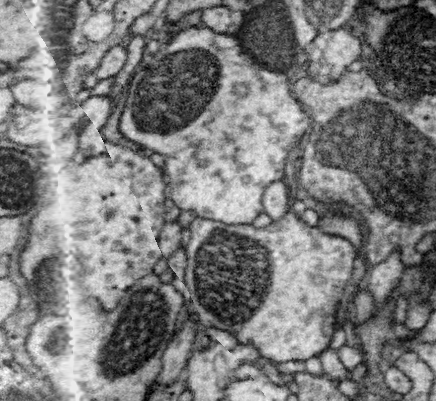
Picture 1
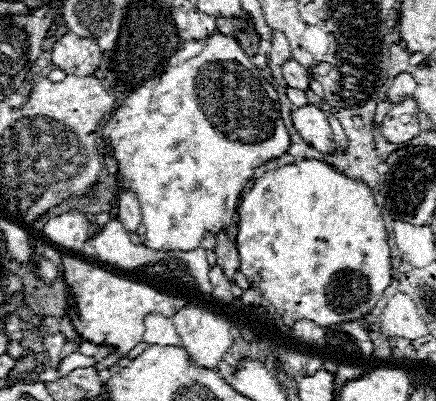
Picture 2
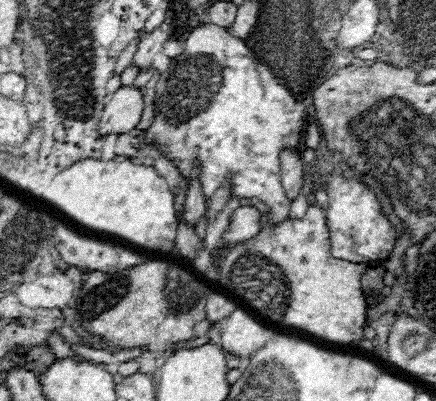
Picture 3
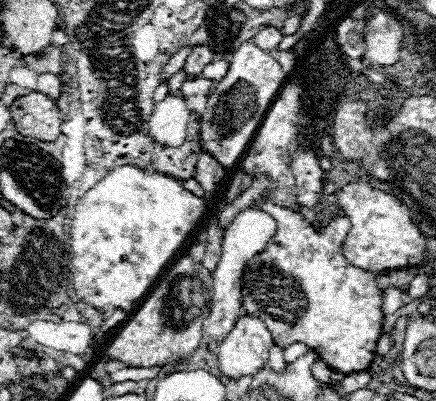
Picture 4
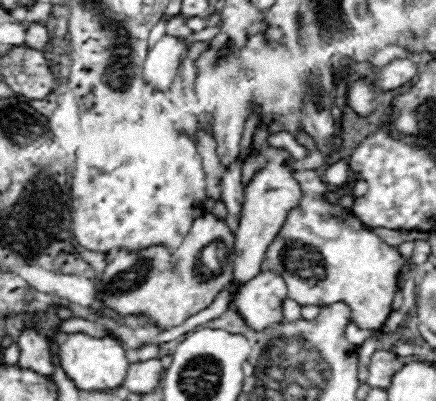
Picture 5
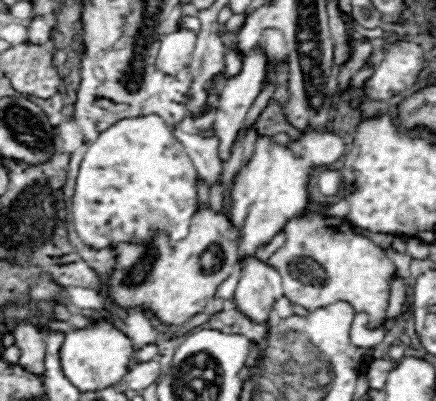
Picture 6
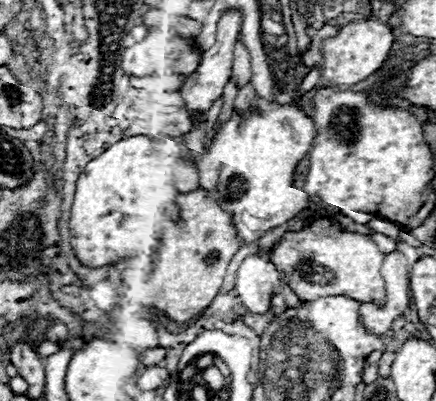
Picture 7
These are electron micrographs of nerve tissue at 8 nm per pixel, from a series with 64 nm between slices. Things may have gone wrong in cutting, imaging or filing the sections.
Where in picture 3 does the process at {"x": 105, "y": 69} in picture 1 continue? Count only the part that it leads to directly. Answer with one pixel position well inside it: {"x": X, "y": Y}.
{"x": 151, "y": 45}

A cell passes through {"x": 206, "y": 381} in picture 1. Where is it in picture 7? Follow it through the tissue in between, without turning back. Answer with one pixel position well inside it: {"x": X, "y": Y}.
{"x": 258, "y": 282}

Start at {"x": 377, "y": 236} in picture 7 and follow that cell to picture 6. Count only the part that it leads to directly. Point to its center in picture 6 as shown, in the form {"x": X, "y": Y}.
{"x": 403, "y": 262}

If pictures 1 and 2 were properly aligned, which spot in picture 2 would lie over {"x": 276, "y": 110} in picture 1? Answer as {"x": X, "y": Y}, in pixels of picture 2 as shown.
{"x": 132, "y": 125}

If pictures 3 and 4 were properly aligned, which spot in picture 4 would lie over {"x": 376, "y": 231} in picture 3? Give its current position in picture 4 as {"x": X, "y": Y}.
{"x": 397, "y": 244}

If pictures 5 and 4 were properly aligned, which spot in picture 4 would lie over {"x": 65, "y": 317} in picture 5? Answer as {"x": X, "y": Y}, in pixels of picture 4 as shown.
{"x": 68, "y": 368}

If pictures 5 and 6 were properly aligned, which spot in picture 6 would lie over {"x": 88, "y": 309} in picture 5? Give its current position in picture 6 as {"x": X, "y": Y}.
{"x": 84, "y": 314}

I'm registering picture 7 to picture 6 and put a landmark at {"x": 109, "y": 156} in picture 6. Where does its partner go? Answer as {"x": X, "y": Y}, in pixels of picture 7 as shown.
{"x": 96, "y": 183}

